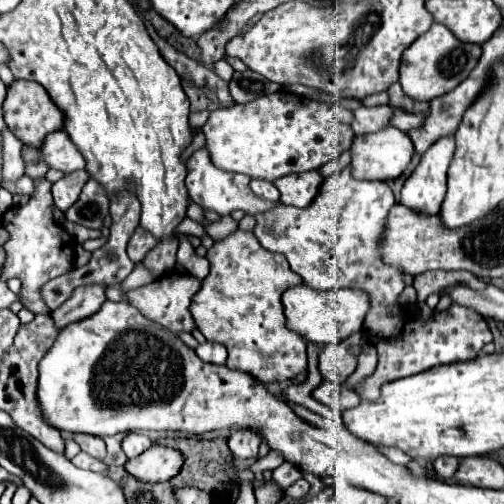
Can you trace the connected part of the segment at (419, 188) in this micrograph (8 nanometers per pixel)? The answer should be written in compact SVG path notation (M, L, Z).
M445 135L423 153L419 165L403 185L401 203L405 207L429 215L439 211L447 191L447 169L453 159L453 151L455 137Z

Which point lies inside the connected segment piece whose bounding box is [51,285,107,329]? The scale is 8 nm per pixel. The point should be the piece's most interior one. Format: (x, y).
(84, 301)

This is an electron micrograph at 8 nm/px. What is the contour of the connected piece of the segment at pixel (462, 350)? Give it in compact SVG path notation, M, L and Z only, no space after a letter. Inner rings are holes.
M349 167L323 179L319 187L319 195L313 199L313 203L307 209L297 209L297 207L285 207L285 205L275 205L269 211L257 213L257 225L253 229L255 237L259 243L271 251L271 253L281 253L289 261L291 269L301 275L303 283L307 287L313 287L317 291L331 291L331 289L359 289L369 295L369 311L363 321L363 331L369 339L369 343L377 349L377 369L365 377L359 385L355 385L355 393L361 399L377 399L379 389L383 383L403 379L409 375L417 375L421 371L427 371L435 365L447 365L455 361L469 361L479 355L479 351L493 341L493 335L489 331L487 321L473 309L463 307L459 303L453 303L449 311L433 311L433 317L427 321L411 319L409 315L403 313L399 305L399 295L407 285L413 285L413 275L401 271L399 267L383 263L379 257L379 247L383 241L383 233L387 227L387 215L389 209L395 205L393 191L387 183L381 181L357 181L353 179Z

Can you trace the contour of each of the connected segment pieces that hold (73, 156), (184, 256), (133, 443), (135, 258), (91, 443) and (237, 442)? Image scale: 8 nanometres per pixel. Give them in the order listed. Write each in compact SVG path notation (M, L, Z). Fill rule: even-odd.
M63 129L47 135L47 139L41 147L41 155L49 167L59 169L63 173L85 169L83 155L79 153L75 143L71 141L71 137Z
M179 235L177 263L201 281L209 274L210 263L206 257L199 257L185 235Z
M127 433L127 437L121 443L121 449L131 459L131 457L137 457L139 453L147 451L151 445L153 445L153 441L147 435L143 435L143 433Z
M137 227L135 233L131 235L129 239L129 245L127 245L127 255L131 257L133 263L139 263L143 261L143 257L159 243L159 239L151 233L147 233L143 227Z
M71 435L75 443L79 443L79 447L97 457L97 459L103 459L105 457L105 441L101 437L95 437L95 435Z
M235 429L229 437L229 449L237 459L251 459L257 457L261 437L257 431L251 429Z

